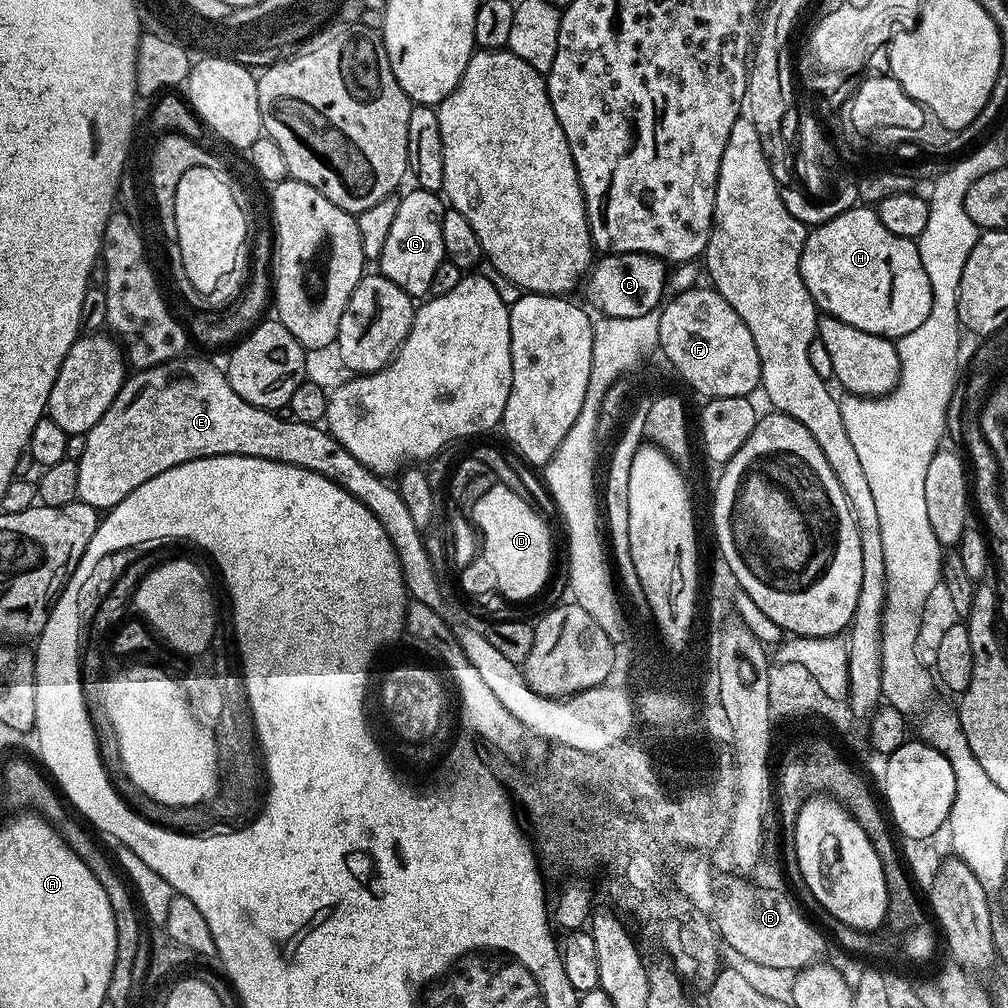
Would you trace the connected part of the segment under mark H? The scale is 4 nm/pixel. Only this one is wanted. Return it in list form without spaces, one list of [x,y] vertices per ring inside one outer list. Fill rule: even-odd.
[[[850,206],[844,212],[839,212],[837,216],[827,220],[825,224],[815,225],[808,233],[804,249],[800,255],[800,273],[804,279],[806,290],[810,290],[817,309],[821,313],[838,318],[850,326],[858,326],[858,330],[866,330],[866,334],[878,334],[889,338],[905,336],[910,334],[910,330],[918,330],[918,326],[922,326],[922,322],[926,322],[926,318],[932,309],[930,278],[926,278],[926,270],[922,270],[922,258],[918,254],[916,240],[902,238],[898,234],[893,234],[890,230],[886,230],[886,226],[882,226],[882,218],[878,218],[875,207],[872,206]]]

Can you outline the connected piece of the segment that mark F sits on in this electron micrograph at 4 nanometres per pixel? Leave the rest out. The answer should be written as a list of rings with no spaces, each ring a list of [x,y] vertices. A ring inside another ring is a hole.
[[[711,286],[688,288],[685,292],[675,293],[671,299],[659,309],[658,345],[665,351],[671,371],[677,372],[704,398],[748,397],[757,391],[760,388],[758,346],[754,346],[754,338],[750,338],[750,330],[746,330],[746,322],[738,318],[734,306],[730,306],[730,302],[726,302],[726,298]]]

